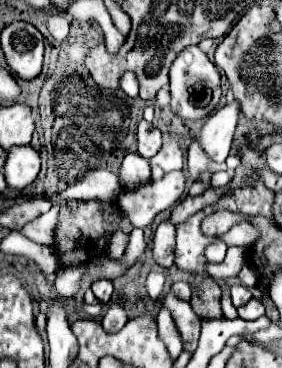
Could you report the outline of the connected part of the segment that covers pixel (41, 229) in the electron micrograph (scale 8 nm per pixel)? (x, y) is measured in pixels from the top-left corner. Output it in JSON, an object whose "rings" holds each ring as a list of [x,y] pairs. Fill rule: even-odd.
{"rings":[[[54,205],[48,213],[40,215],[38,221],[32,221],[20,233],[24,233],[28,239],[32,239],[40,245],[52,245],[54,243],[54,229],[56,229],[58,211],[60,211],[60,205]]]}

